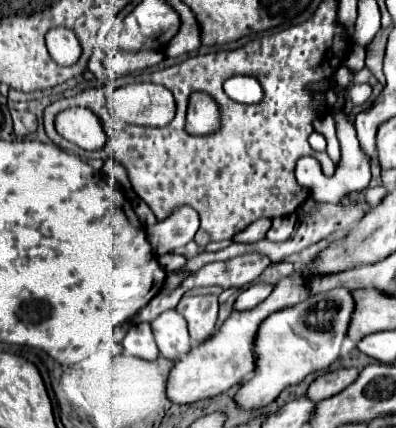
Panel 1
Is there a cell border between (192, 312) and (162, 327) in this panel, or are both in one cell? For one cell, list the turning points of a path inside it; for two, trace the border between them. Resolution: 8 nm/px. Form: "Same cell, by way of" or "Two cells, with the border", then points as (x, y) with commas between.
Two cells, with the border (176, 308), (176, 311), (182, 317), (184, 317), (186, 323), (188, 324), (190, 339), (191, 342), (194, 343), (194, 345)

